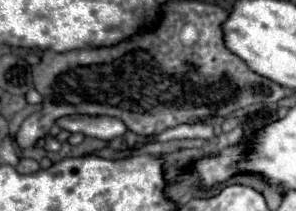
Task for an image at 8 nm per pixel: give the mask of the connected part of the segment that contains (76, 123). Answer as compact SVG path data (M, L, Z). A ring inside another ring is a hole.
M67 115L67 117L61 117L57 121L57 125L71 133L83 133L83 135L97 137L103 141L121 137L127 131L127 127L121 123L121 119L93 117L93 115Z

